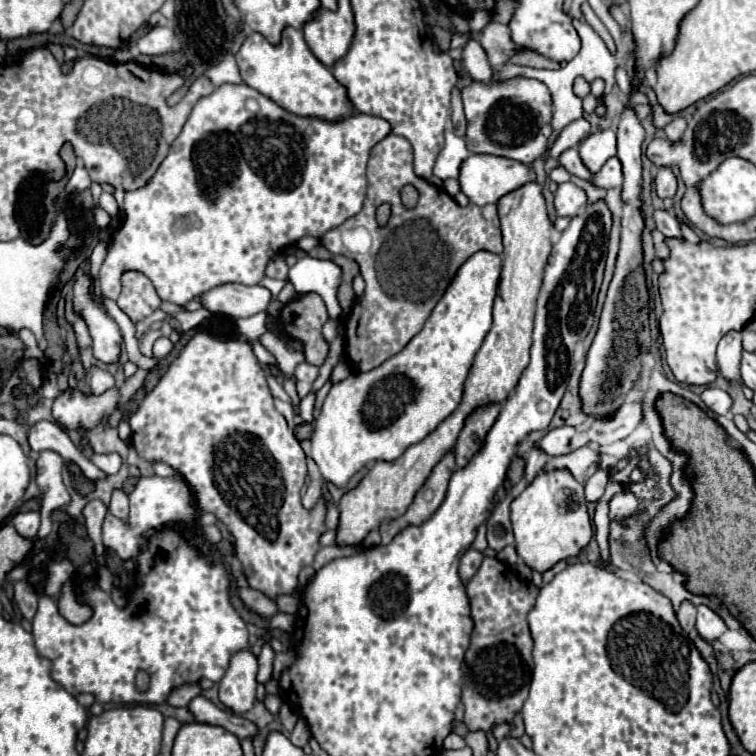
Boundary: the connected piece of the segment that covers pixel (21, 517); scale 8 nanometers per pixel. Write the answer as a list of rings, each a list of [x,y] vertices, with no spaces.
[[[23,512],[17,514],[11,524],[15,526],[15,530],[21,536],[35,536],[35,532],[39,530],[39,512]]]

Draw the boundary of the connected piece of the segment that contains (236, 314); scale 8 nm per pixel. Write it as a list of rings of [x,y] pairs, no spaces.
[[[223,284],[201,296],[207,310],[217,314],[227,314],[231,318],[245,318],[267,310],[271,302],[271,292],[263,286],[243,286],[243,284]]]

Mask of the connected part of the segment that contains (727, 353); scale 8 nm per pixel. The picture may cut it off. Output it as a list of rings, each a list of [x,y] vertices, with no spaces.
[[[729,332],[727,336],[723,336],[723,340],[717,346],[719,372],[725,376],[725,380],[733,384],[741,384],[741,372],[739,372],[741,352],[743,352],[741,332]]]

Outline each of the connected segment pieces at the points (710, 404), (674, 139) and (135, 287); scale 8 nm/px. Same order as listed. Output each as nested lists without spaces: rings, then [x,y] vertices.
[[[707,388],[703,394],[701,394],[701,400],[705,402],[705,406],[719,414],[719,416],[725,416],[729,414],[729,408],[731,408],[731,398],[727,392],[719,390],[719,388]]]
[[[675,118],[675,120],[673,120],[669,126],[665,126],[667,140],[669,140],[671,144],[677,144],[677,142],[681,140],[683,132],[685,132],[685,126],[687,126],[687,122],[685,122],[683,118]]]
[[[125,272],[117,304],[133,322],[139,322],[161,306],[161,298],[147,276],[141,272]]]

